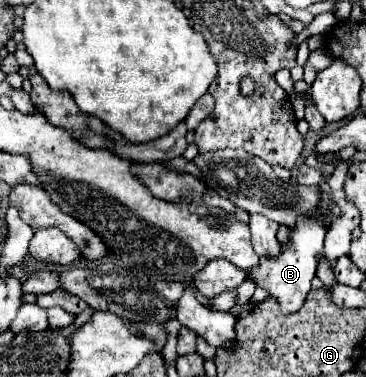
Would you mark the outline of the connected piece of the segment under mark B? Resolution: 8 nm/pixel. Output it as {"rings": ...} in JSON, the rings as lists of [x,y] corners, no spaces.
{"rings":[[[319,190],[319,202],[317,202],[313,214],[297,216],[297,222],[289,232],[289,240],[287,240],[287,244],[281,246],[279,256],[277,258],[263,256],[259,260],[259,266],[255,266],[247,272],[247,278],[257,282],[257,286],[267,288],[269,294],[279,300],[281,310],[285,314],[297,312],[303,306],[305,296],[311,290],[311,280],[315,278],[315,272],[317,272],[319,254],[323,254],[323,248],[325,248],[323,242],[325,242],[325,234],[329,230],[329,224],[327,224],[329,216],[333,216],[333,200]]]}

